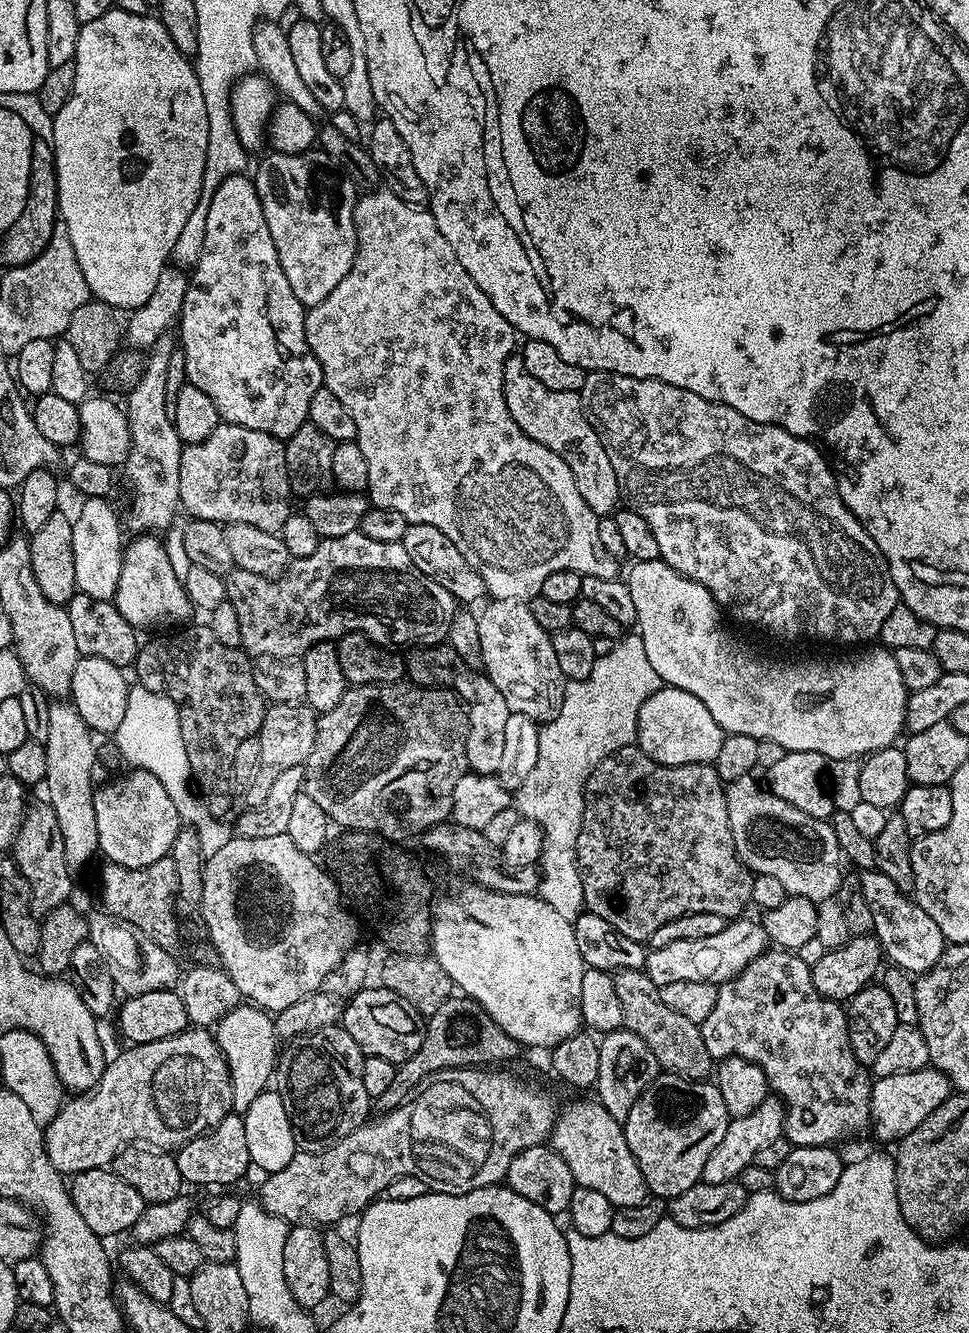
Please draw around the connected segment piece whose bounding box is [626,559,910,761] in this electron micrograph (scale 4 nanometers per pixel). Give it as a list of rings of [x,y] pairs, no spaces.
[[[661,559],[638,560],[631,566],[633,568],[629,570],[628,576],[626,575],[626,583],[630,590],[630,598],[634,598],[635,627],[640,628],[638,639],[646,650],[646,658],[650,658],[650,666],[654,666],[654,674],[658,674],[658,678],[667,687],[686,690],[694,698],[698,698],[698,702],[702,702],[702,706],[706,706],[706,710],[710,712],[714,722],[718,722],[718,726],[725,734],[746,734],[755,740],[778,742],[778,746],[782,746],[785,752],[810,750],[814,754],[822,754],[829,761],[863,758],[869,752],[893,747],[901,739],[900,732],[905,731],[904,719],[906,718],[906,706],[910,693],[902,682],[902,674],[898,670],[896,657],[889,649],[883,646],[868,646],[863,650],[853,651],[856,652],[853,656],[844,656],[841,660],[804,660],[801,664],[796,660],[771,660],[768,656],[759,656],[754,649],[747,648],[744,644],[736,644],[735,638],[730,633],[724,632],[723,626],[720,625],[722,609],[704,586],[690,578],[679,576],[669,564],[664,563]]]

